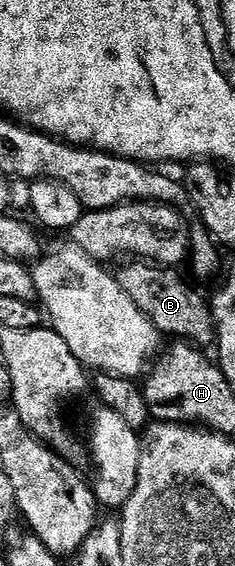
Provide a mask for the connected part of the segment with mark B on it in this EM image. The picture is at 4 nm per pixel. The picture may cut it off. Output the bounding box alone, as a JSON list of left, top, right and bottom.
[117,262,216,346]

